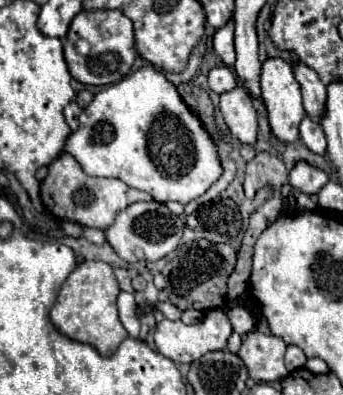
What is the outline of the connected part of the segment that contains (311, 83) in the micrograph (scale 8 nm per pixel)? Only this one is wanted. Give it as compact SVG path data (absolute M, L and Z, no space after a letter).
M303 62L293 64L293 74L297 82L301 84L303 92L303 106L309 114L311 120L319 122L323 108L325 108L325 98L327 98L327 86L319 80L317 72L313 68L307 68Z

